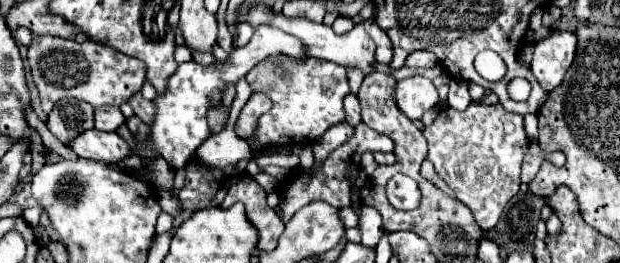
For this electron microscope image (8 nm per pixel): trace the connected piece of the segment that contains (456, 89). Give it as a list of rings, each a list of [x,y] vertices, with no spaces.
[[[451,81],[449,87],[449,107],[457,109],[457,111],[465,111],[471,103],[469,91],[467,91],[467,83],[465,81]]]

